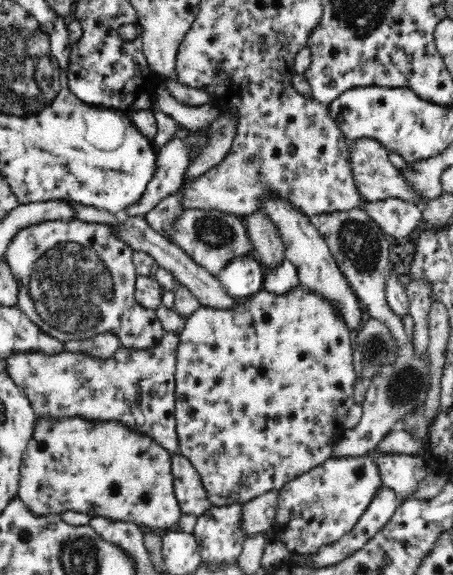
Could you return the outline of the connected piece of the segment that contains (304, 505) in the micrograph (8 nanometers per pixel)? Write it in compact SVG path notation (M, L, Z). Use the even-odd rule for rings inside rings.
M372 456L350 459L332 457L280 489L280 507L276 511L274 536L291 553L316 553L355 529L381 485L378 467Z

